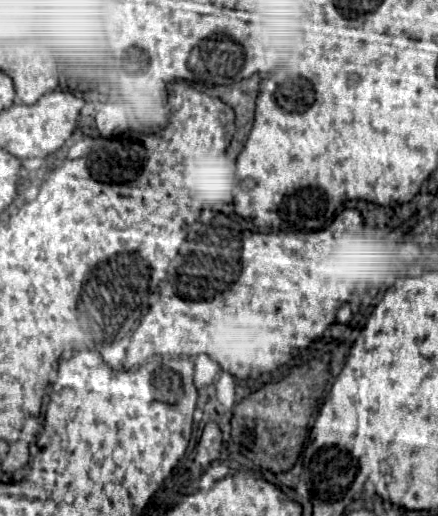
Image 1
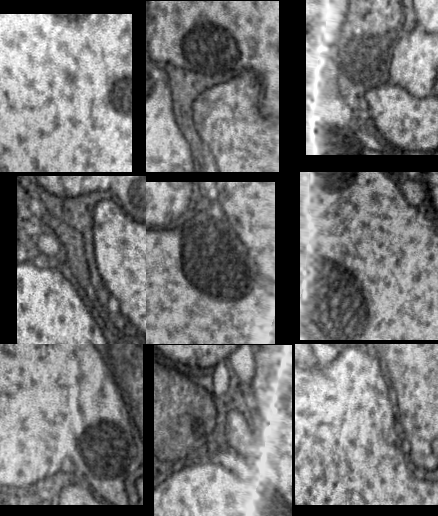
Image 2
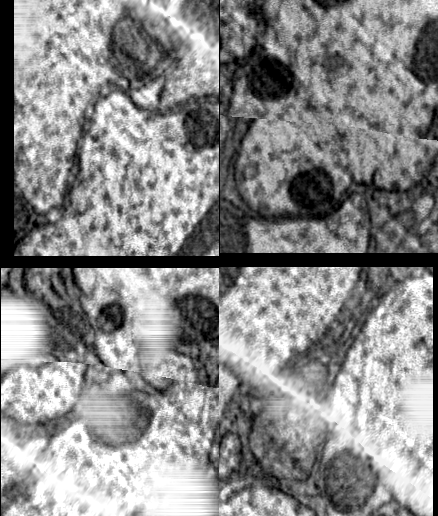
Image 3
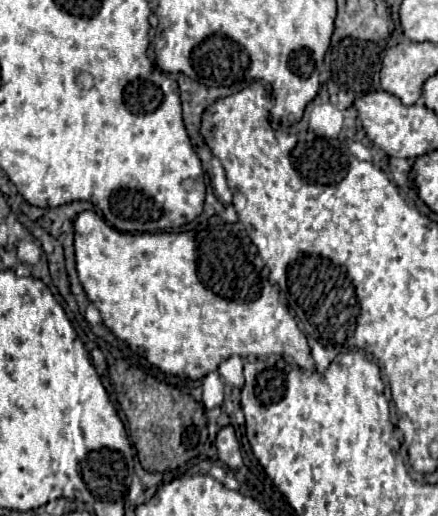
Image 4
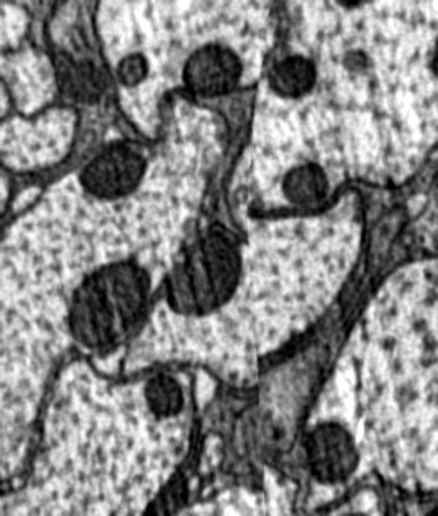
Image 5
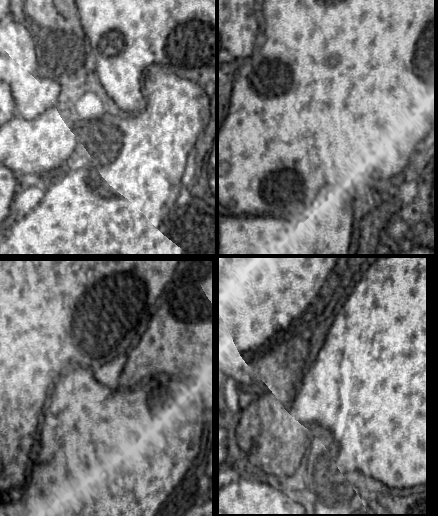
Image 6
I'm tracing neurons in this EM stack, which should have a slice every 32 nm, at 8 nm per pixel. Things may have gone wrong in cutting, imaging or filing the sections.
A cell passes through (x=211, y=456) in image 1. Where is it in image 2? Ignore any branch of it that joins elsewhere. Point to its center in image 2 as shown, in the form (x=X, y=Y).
(x=239, y=438)

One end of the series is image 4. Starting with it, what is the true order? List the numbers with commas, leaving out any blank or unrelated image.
4, 1, 2, 6, 3, 5

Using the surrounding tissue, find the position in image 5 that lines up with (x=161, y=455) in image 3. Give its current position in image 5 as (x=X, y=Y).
(x=154, y=206)

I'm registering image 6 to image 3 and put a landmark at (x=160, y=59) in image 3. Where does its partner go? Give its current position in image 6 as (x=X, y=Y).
(x=120, y=336)

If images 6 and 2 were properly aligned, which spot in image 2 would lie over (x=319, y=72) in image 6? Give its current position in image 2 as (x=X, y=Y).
(x=84, y=89)

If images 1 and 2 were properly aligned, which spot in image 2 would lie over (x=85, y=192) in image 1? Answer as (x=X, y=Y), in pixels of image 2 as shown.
(x=357, y=198)

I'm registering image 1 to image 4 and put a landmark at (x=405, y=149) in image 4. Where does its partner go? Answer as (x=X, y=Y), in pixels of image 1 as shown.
(x=32, y=149)

